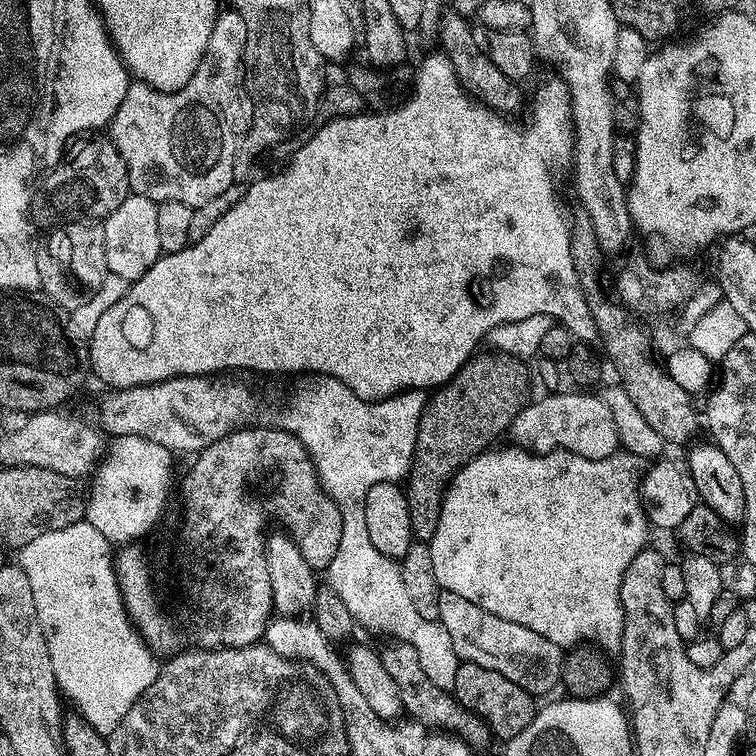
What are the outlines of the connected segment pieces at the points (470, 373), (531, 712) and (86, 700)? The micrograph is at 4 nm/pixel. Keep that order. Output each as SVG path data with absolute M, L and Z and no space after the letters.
M503 354L487 355L473 357L463 364L455 378L435 389L424 405L412 466L406 477L413 541L419 536L434 538L440 521L440 502L452 477L480 453L489 451L499 441L496 439L511 429L516 415L529 403L529 369L527 372L519 359Z
M457 663L456 673L452 676L450 691L463 708L477 716L485 729L489 728L501 742L514 739L536 716L537 701L522 686L510 682L510 678L502 678L498 670L486 670L486 666Z
M81 522L34 538L19 549L18 556L18 566L34 590L57 688L92 731L113 732L130 706L156 681L158 671L157 653L140 637L124 608L113 545L92 524Z

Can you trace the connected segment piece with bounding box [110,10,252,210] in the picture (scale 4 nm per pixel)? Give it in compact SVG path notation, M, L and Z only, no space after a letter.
M224 10L216 17L216 25L208 39L208 45L204 51L202 62L198 66L198 70L194 70L194 78L190 78L190 82L186 82L186 86L182 86L177 92L159 92L148 84L139 82L129 83L126 90L126 98L122 98L122 106L118 106L118 110L112 119L110 139L118 146L118 152L122 154L122 158L126 162L128 173L130 174L130 189L135 195L145 196L160 204L182 202L195 210L201 208L206 202L210 202L210 198L218 198L218 194L222 194L226 189L233 187L236 180L236 175L234 174L236 151L240 149L240 141L244 139L244 135L248 133L248 127L252 124L252 99L248 97L248 90L244 83L243 66L245 50L246 22L242 18L242 14L238 14L235 10Z

